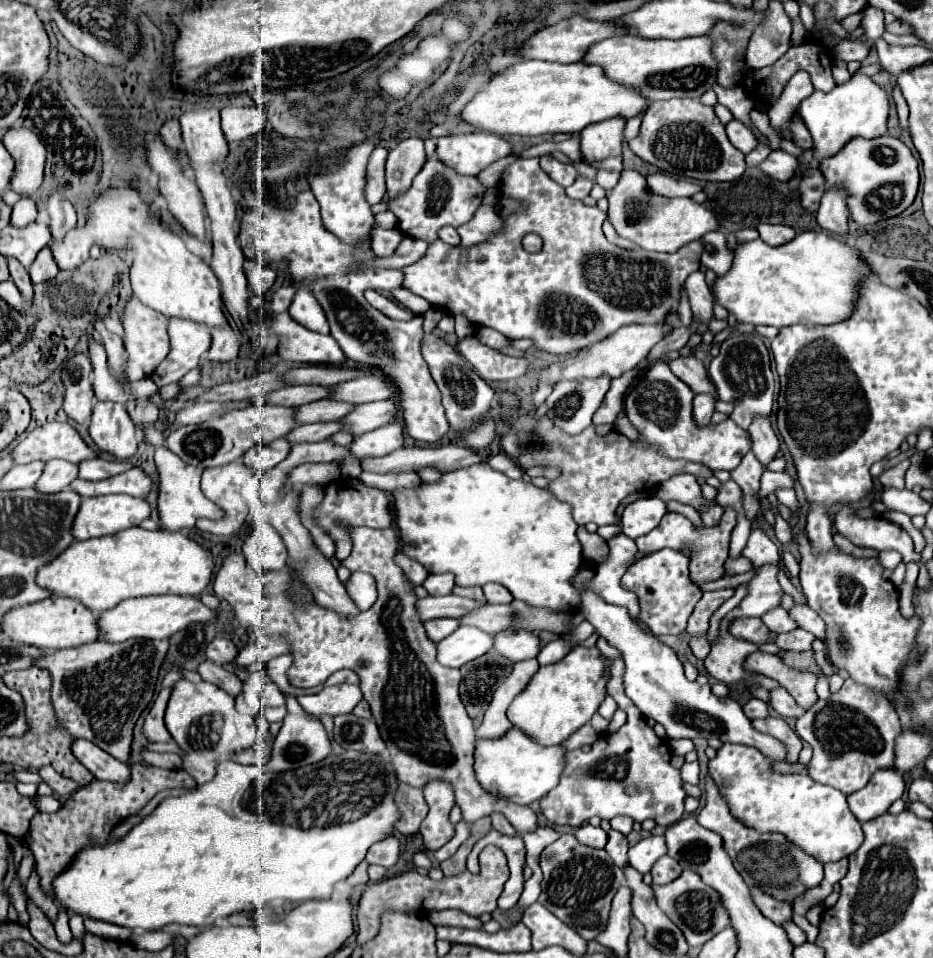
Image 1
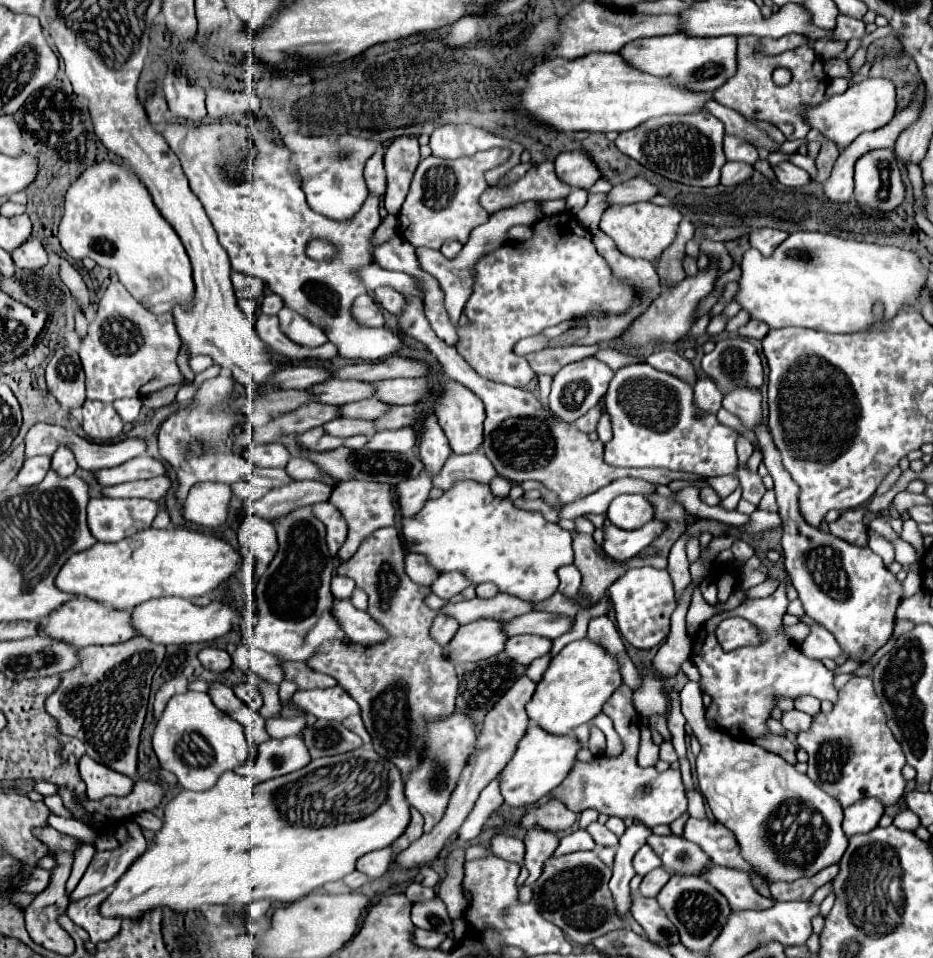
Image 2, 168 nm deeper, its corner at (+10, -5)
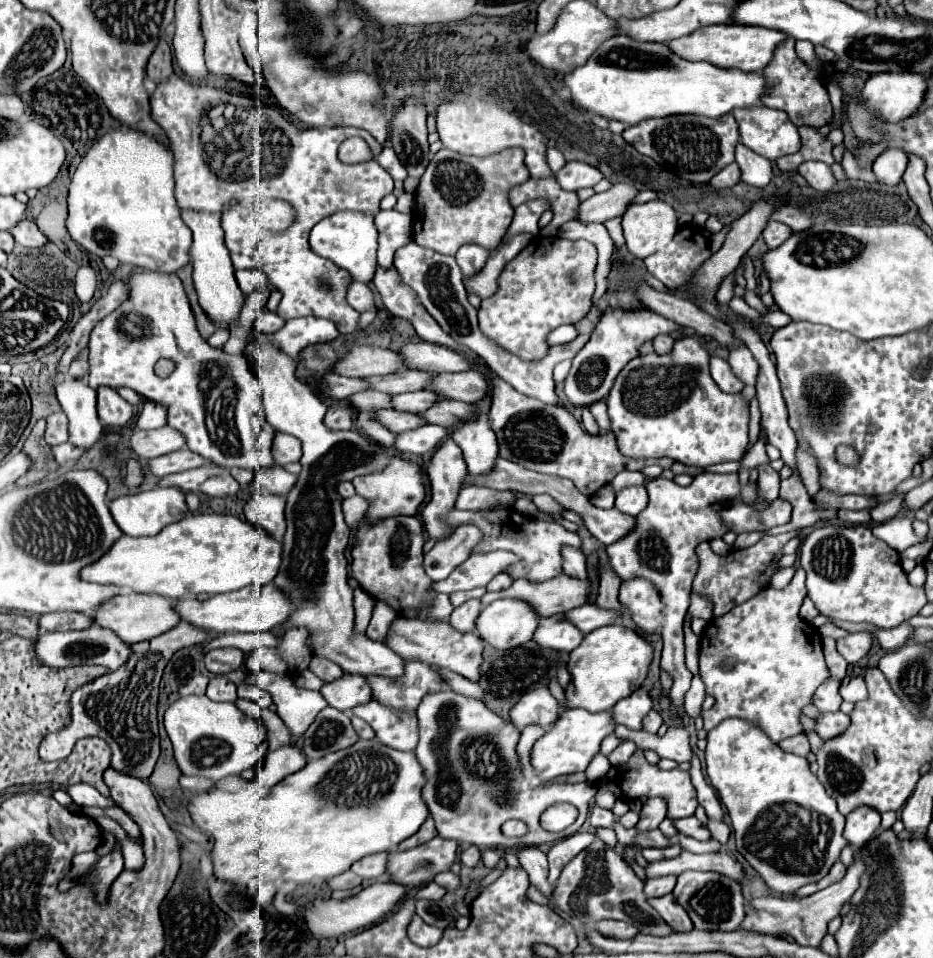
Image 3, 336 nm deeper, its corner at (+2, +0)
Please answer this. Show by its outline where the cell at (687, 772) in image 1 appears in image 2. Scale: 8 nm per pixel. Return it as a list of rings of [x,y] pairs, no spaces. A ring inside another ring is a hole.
[[[689,789],[685,791],[687,799],[689,799],[689,813],[691,817],[705,817],[705,801],[703,801],[703,795],[697,791],[697,789]]]

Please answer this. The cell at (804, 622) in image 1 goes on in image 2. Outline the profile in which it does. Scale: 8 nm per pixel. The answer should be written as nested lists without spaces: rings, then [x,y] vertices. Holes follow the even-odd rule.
[[[811,623],[809,625],[809,635],[807,639],[801,643],[801,651],[807,655],[807,657],[813,657],[813,659],[837,659],[841,655],[841,647],[839,643],[835,641],[835,637],[821,625],[817,623]]]

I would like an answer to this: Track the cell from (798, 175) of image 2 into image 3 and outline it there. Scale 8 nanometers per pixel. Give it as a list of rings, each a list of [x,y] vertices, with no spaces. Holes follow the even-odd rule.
[[[805,162],[803,166],[799,166],[799,174],[809,182],[811,188],[819,192],[831,192],[837,184],[831,168],[825,162]]]

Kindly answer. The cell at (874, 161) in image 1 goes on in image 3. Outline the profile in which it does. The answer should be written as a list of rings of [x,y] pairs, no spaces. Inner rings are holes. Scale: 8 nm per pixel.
[[[885,150],[875,158],[873,172],[881,184],[897,186],[907,168],[907,162],[909,162],[909,158],[907,158],[907,154],[903,154],[903,150]]]

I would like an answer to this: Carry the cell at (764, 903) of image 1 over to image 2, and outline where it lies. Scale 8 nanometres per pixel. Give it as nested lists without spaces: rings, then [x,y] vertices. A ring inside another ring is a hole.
[[[713,865],[711,869],[707,869],[705,879],[727,897],[731,909],[735,911],[769,909],[775,905],[775,899],[763,897],[761,893],[757,893],[757,889],[749,881],[749,875],[743,875],[741,871]]]

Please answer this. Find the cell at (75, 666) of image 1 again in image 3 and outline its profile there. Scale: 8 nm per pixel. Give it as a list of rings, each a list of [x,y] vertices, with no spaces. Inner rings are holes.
[[[179,622],[175,630],[161,634],[159,638],[133,644],[131,646],[133,652],[127,664],[73,692],[71,696],[73,720],[67,728],[43,738],[41,748],[39,748],[41,758],[47,762],[63,760],[69,756],[77,740],[99,736],[111,746],[113,770],[147,780],[161,754],[159,728],[157,728],[157,694],[159,694],[159,680],[161,680],[163,668],[177,650],[203,644],[205,640],[209,640],[209,636],[211,636],[209,632],[193,626],[191,622]]]

